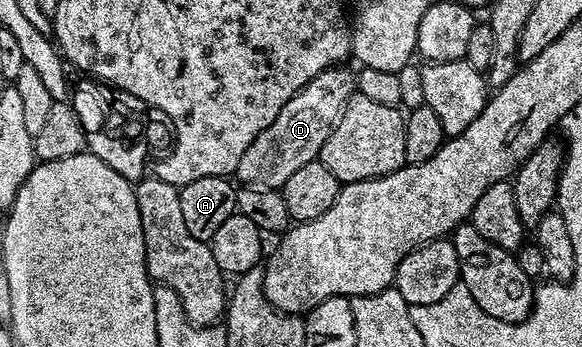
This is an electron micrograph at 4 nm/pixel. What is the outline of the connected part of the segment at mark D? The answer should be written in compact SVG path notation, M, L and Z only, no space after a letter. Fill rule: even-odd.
M332 66L305 84L305 88L298 90L285 108L281 108L277 120L273 120L273 124L269 124L269 128L245 148L234 172L234 177L240 178L238 181L242 185L259 186L262 190L280 189L297 168L305 168L305 164L318 159L322 145L329 139L337 121L343 117L347 102L357 90L356 75L343 69L347 68Z

